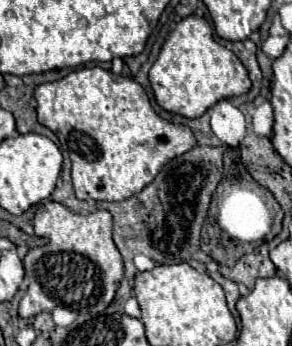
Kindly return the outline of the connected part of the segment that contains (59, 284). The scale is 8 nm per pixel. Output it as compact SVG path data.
M47 199L37 207L33 227L35 235L47 237L49 243L29 249L23 259L29 287L19 301L19 317L31 319L41 311L51 311L55 307L67 307L83 315L105 311L123 279L123 259L111 239L111 213L95 211L79 215L65 205Z

